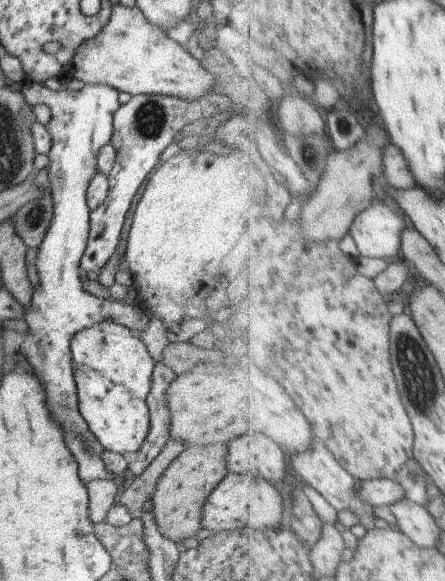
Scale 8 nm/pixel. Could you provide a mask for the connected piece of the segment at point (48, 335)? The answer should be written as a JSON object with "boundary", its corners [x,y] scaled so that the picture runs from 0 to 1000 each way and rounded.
{"boundary":[[[79,141],[52,145],[45,155],[54,172],[72,182],[94,177],[112,188],[101,220],[115,244],[106,269],[110,330],[119,355],[110,391],[81,429],[74,451],[92,497],[74,504],[70,528],[56,535],[65,577],[47,587],[47,608],[56,608],[65,621],[79,621],[79,649],[88,649],[106,673],[115,718],[137,728],[146,742],[146,762],[178,800],[178,821],[196,830],[216,824],[249,826],[254,821],[225,788],[229,766],[173,711],[169,659],[155,632],[155,583],[160,577],[169,578],[173,571],[220,558],[227,551],[256,552],[301,573],[321,570],[335,559],[335,549],[312,530],[216,513],[187,501],[178,485],[180,446],[193,427],[202,365],[191,353],[193,322],[216,298],[222,258],[247,246],[252,198],[267,181],[265,157],[236,145],[189,145],[173,157],[121,157]]]}

